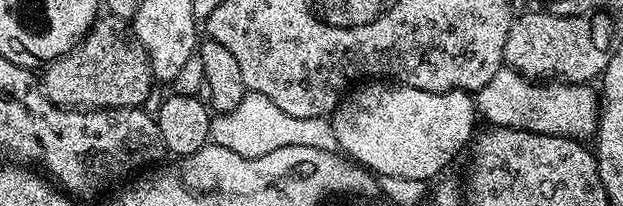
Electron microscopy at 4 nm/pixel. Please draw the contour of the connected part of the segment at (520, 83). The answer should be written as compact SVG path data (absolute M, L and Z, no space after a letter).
M502 66L478 93L478 112L498 128L521 128L551 136L571 136L581 142L595 137L598 127L598 92L587 83L537 82Z

